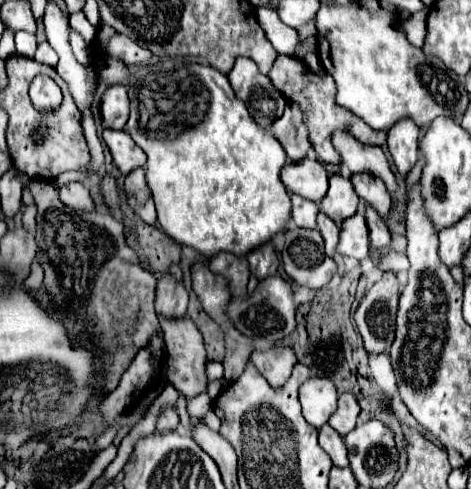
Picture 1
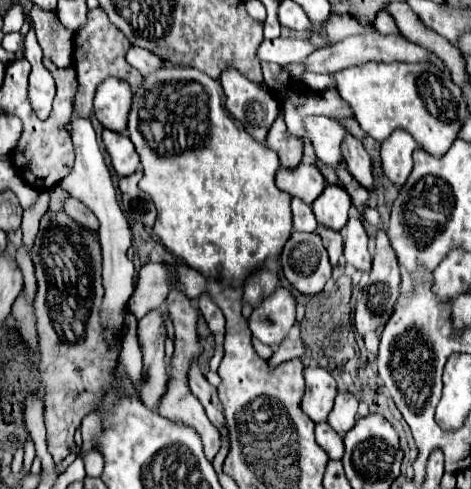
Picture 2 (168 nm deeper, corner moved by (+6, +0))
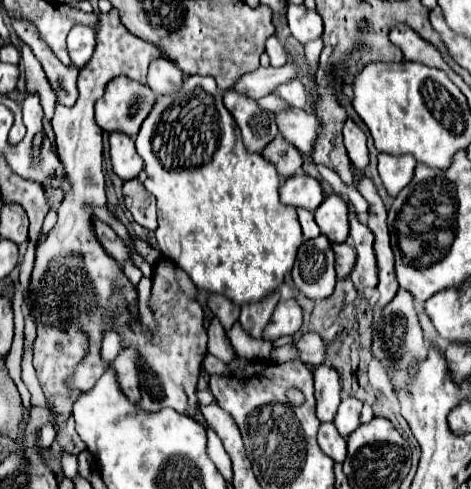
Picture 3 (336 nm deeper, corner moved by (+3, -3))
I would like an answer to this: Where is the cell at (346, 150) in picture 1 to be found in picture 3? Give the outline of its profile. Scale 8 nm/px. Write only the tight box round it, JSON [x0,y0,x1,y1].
[276,107,318,155]

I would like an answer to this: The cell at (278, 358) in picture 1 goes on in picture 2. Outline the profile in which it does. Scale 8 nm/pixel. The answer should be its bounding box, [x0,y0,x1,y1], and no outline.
[267,338,305,368]

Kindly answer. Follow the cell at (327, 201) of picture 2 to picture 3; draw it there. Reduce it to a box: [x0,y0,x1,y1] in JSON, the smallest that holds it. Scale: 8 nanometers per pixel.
[316,193,350,243]

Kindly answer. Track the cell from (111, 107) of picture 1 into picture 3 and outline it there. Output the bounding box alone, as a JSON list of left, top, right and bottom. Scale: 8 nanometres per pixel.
[96,75,156,137]

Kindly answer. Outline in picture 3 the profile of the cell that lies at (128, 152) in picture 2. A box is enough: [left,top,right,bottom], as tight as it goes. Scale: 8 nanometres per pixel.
[110,133,142,181]

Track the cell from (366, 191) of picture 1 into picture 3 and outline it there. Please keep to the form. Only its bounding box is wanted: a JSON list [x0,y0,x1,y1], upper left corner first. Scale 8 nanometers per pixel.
[342,119,368,169]

